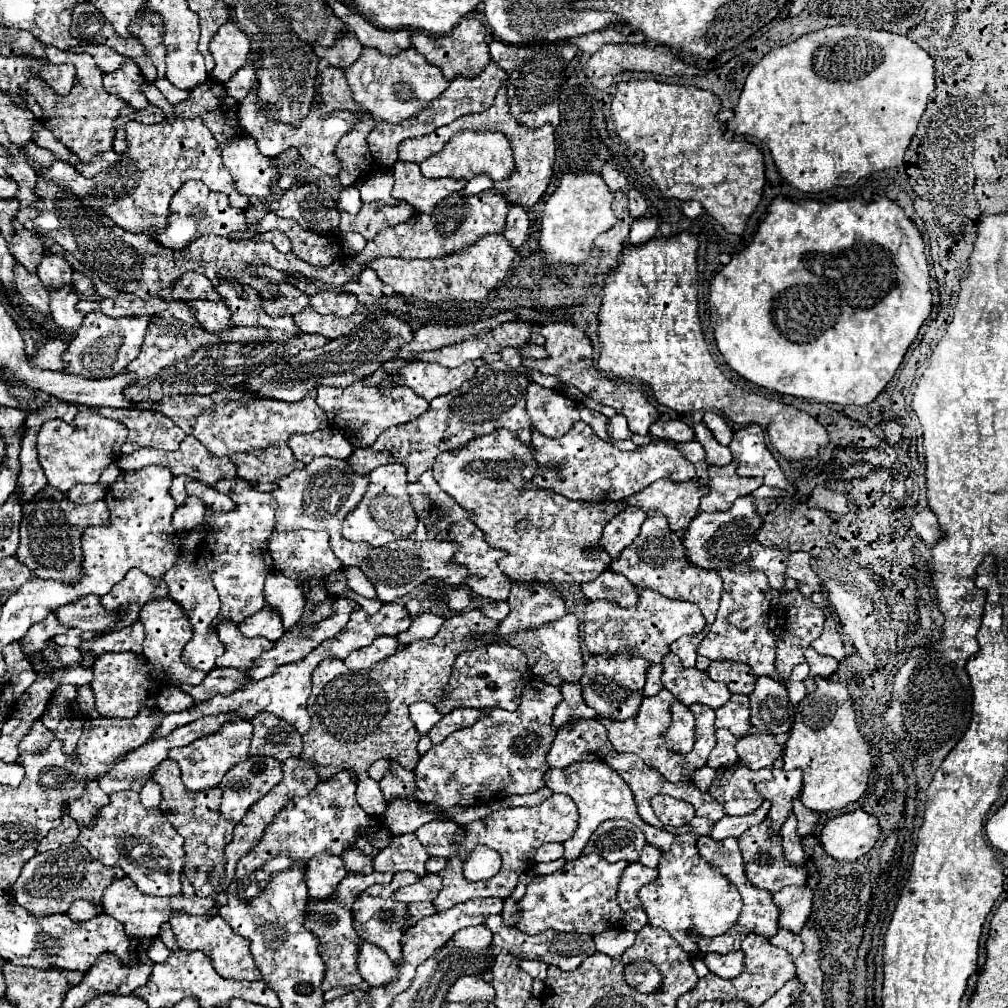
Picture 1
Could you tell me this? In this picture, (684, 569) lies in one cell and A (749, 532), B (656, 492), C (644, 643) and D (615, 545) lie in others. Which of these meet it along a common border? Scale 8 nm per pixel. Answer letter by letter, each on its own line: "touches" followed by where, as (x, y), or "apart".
A: touches (690, 560)
B: touches (667, 520)
C: touches (677, 600)
D: touches (632, 540)

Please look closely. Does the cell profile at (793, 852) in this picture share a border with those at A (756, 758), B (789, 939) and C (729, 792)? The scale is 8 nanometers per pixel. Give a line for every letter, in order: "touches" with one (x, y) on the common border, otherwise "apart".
A: apart
B: apart
C: apart

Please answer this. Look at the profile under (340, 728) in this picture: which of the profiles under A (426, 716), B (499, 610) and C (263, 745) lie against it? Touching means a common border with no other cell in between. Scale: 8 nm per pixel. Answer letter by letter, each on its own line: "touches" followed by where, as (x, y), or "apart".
A: touches (410, 716)
B: touches (489, 617)
C: touches (301, 745)

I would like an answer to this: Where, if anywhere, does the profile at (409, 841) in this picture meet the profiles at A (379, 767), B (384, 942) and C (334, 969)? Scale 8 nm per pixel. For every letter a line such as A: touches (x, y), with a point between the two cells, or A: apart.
A: apart
B: touches (408, 872)
C: touches (383, 871)

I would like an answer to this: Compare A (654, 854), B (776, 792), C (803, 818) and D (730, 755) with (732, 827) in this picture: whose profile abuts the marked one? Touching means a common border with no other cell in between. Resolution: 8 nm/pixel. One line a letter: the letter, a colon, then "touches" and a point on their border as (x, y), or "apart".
A: apart
B: touches (770, 806)
C: apart
D: apart

